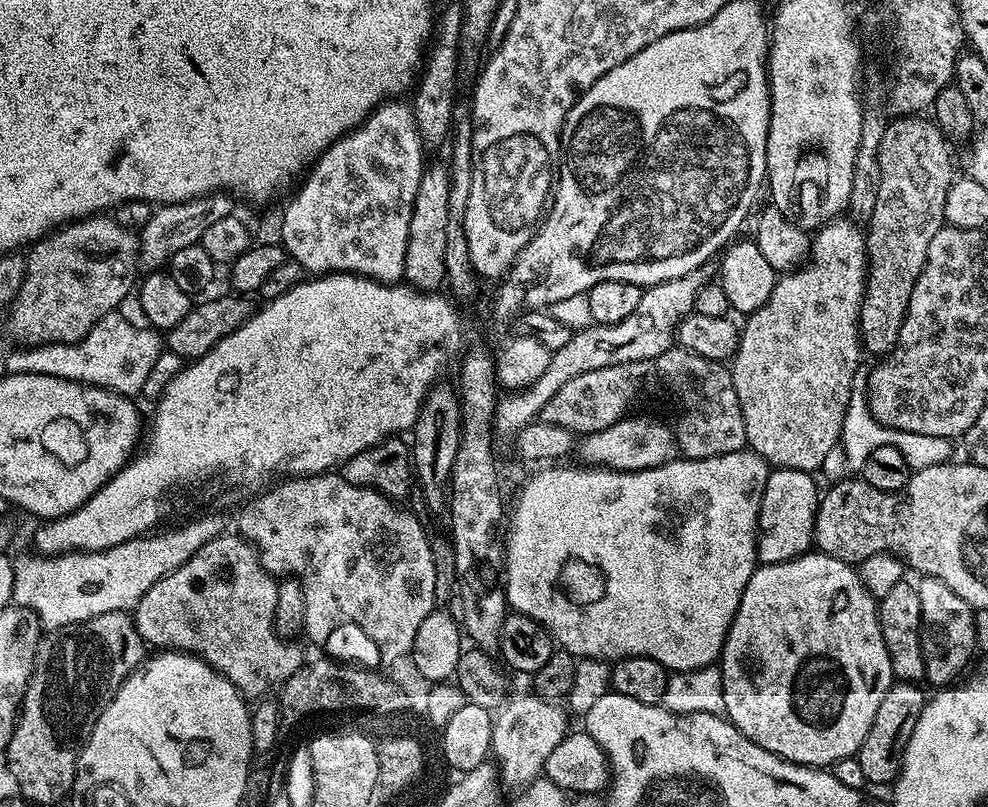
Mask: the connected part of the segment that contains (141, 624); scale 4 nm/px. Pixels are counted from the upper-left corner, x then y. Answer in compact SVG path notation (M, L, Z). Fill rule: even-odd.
M221 534L202 550L198 550L178 570L166 574L136 604L134 623L136 633L144 639L145 645L156 650L175 650L197 656L208 663L246 698L267 697L273 690L287 685L288 680L303 667L306 657L302 649L291 639L276 632L276 607L280 584L277 577L266 572L260 565L255 548L239 534Z

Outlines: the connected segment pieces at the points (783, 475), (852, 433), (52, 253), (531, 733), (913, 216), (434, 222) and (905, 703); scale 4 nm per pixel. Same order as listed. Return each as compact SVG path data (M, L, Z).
M793 468L769 471L756 519L756 559L760 564L781 564L796 556L803 556L813 547L816 506L820 503L821 493L816 492L812 479L813 473Z
M853 391L848 409L842 422L839 447L844 448L844 460L850 467L856 470L863 469L866 458L870 458L870 450L878 450L878 446L894 446L902 450L909 469L925 468L926 466L938 466L949 463L953 441L947 436L923 436L913 432L903 432L888 428L878 423L872 417L872 411L868 409L868 398L863 391Z
M104 214L89 216L79 222L73 222L64 225L63 228L56 229L55 232L44 237L43 240L37 240L31 245L30 251L27 253L28 270L26 278L22 282L22 290L18 290L16 299L10 305L12 313L8 316L8 328L12 331L12 336L16 340L21 340L21 345L24 346L39 346L42 344L73 344L82 339L94 325L99 322L103 316L117 311L121 307L120 303L127 298L128 295L133 295L134 289L138 284L138 275L136 276L136 268L140 264L140 242L135 231L131 232L128 228L123 228L120 224L115 224L112 220L107 220L109 217Z
M535 694L527 695L513 695L494 716L491 755L498 765L500 782L505 789L522 790L539 779L546 758L568 732L568 714L561 705L555 701L543 700Z
M896 118L893 124L884 132L884 137L880 140L880 181L876 184L876 201L872 204L872 225L867 225L866 239L868 242L868 283L864 285L864 307L862 309L862 320L874 320L883 325L887 320L897 320L900 324L904 320L904 315L910 302L910 294L926 266L926 256L930 250L930 242L934 239L934 234L938 234L940 228L945 227L944 207L946 206L946 194L952 185L952 174L950 174L950 164L952 156L946 152L944 143L946 137L941 132L935 122L924 118Z
M429 163L418 182L418 194L414 194L414 206L410 218L410 234L406 242L406 262L403 279L413 288L436 290L446 280L446 222L450 218L449 165Z
M903 682L893 683L888 689L886 698L882 698L882 706L878 706L878 714L874 714L874 726L870 726L870 734L866 734L866 742L862 742L858 753L860 772L872 784L891 785L900 774L900 763L904 761L904 751L910 742L910 734L914 734L914 726L918 726L918 718L926 703L923 687Z

